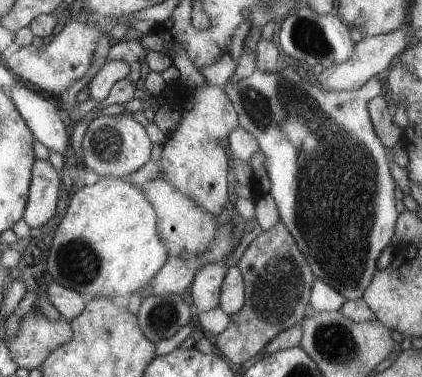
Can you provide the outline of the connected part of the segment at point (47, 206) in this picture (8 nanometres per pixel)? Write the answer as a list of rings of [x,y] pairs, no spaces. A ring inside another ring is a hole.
[[[36,158],[31,167],[28,199],[21,217],[29,228],[40,228],[52,217],[58,185],[58,173],[50,162]]]

